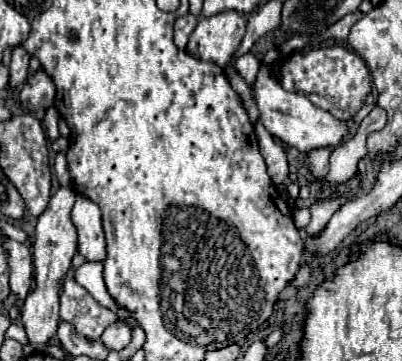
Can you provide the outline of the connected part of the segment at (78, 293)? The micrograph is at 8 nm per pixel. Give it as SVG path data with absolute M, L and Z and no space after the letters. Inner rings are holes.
M69 271L61 285L61 319L75 325L75 329L87 339L99 339L101 333L117 321L117 315L99 305Z

